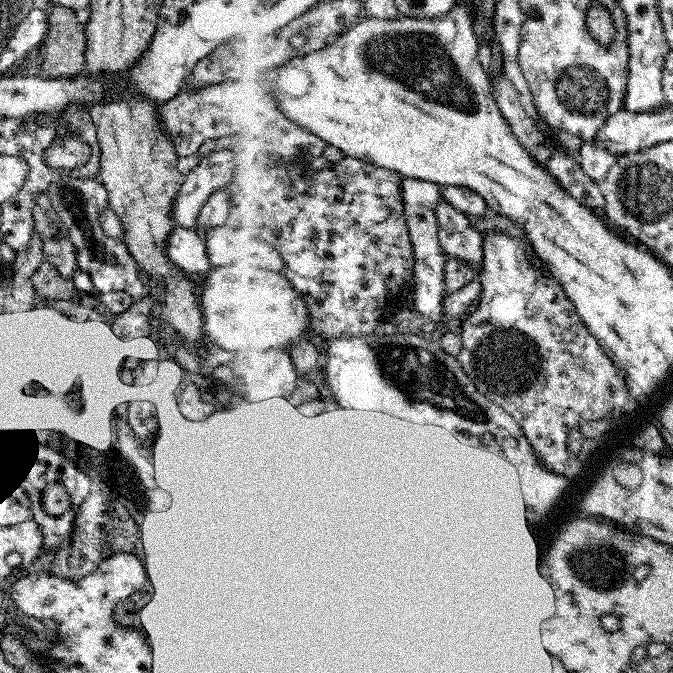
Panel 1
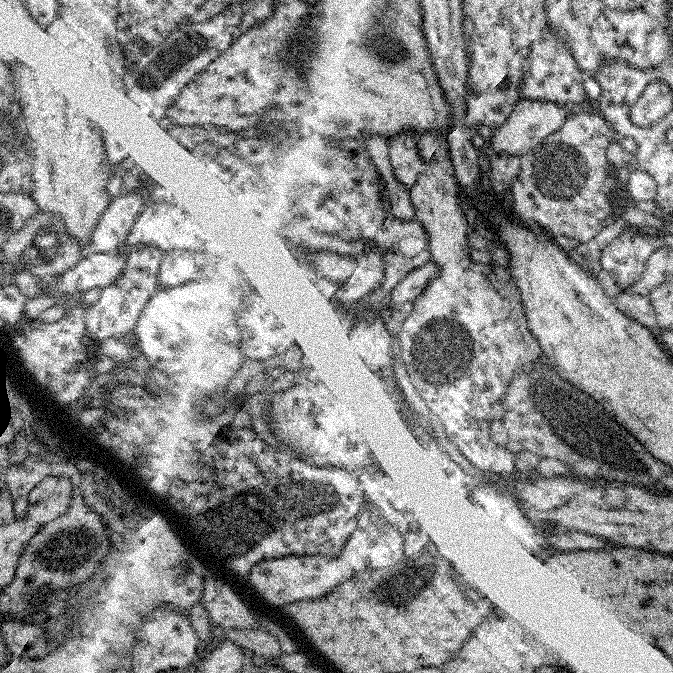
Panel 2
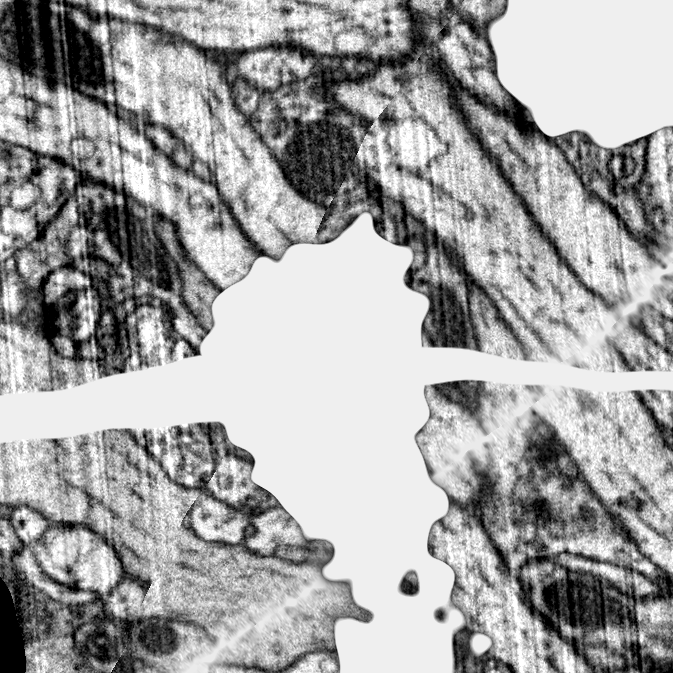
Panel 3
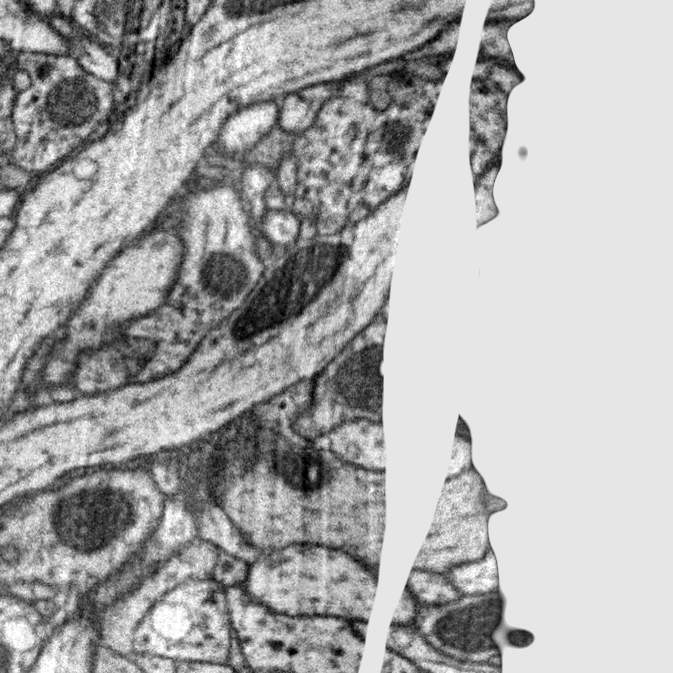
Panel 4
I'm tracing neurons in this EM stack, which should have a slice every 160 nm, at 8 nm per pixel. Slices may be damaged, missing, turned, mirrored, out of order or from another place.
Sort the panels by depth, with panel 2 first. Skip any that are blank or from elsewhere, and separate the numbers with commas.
2, 1, 4, 3

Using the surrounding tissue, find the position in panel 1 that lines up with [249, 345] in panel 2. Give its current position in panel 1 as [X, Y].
[314, 332]

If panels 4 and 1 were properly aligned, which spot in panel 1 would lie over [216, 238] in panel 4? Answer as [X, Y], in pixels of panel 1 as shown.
[514, 325]

